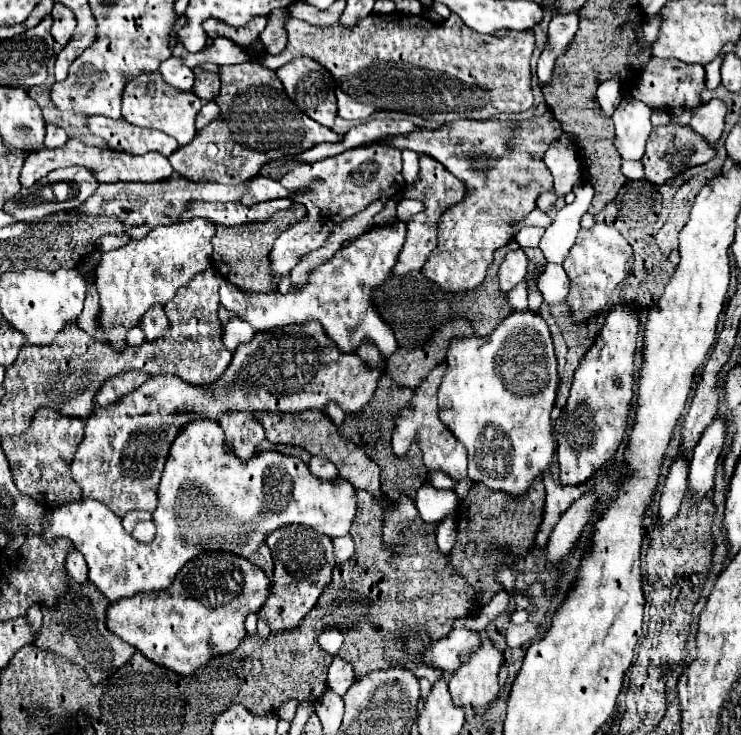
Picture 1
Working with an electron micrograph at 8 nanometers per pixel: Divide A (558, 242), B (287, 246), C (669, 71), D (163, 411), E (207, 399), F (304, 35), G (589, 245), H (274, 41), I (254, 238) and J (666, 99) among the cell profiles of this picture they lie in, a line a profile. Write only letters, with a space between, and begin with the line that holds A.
A
B
C J
D E
F
G
H
I

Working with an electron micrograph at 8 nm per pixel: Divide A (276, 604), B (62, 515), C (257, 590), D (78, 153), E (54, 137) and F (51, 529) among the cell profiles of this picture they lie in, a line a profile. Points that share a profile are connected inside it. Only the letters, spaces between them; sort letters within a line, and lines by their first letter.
A
B F
C
D
E

